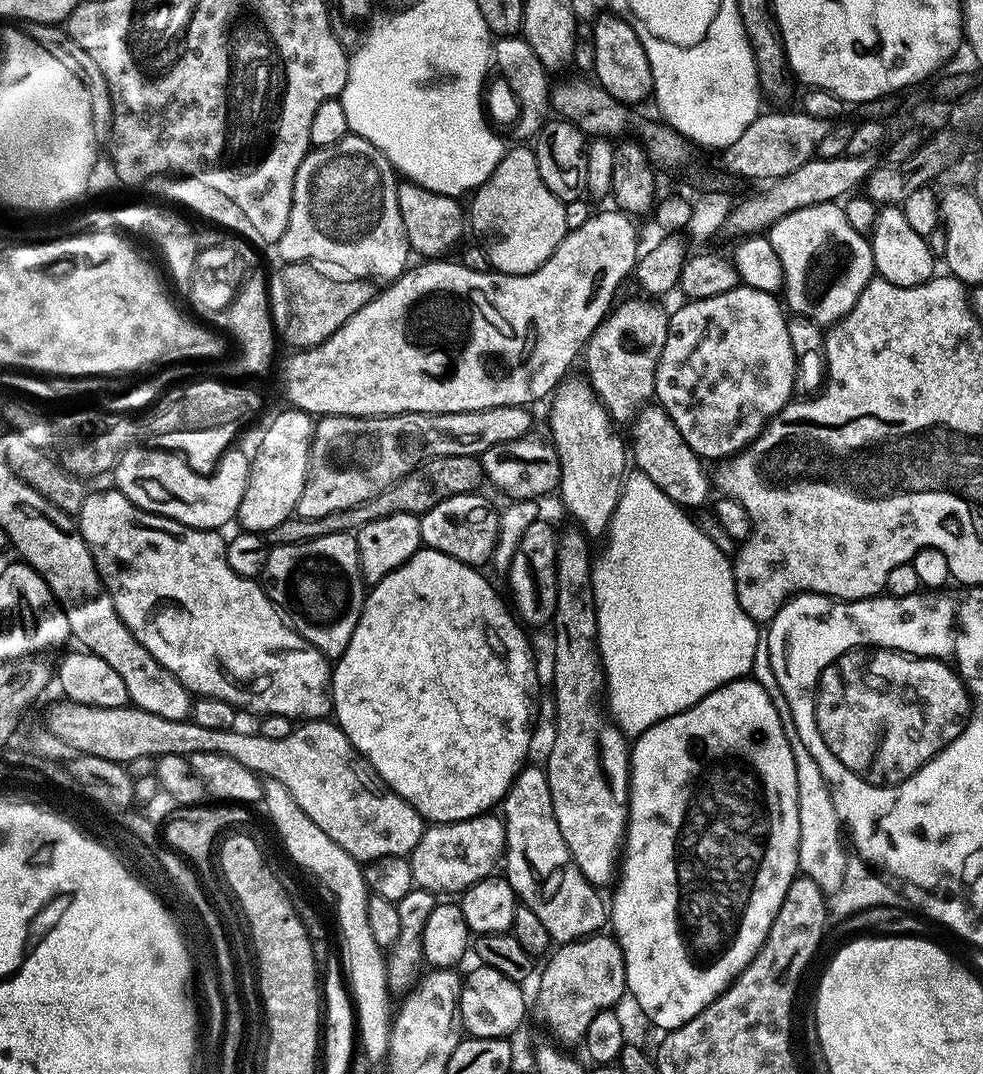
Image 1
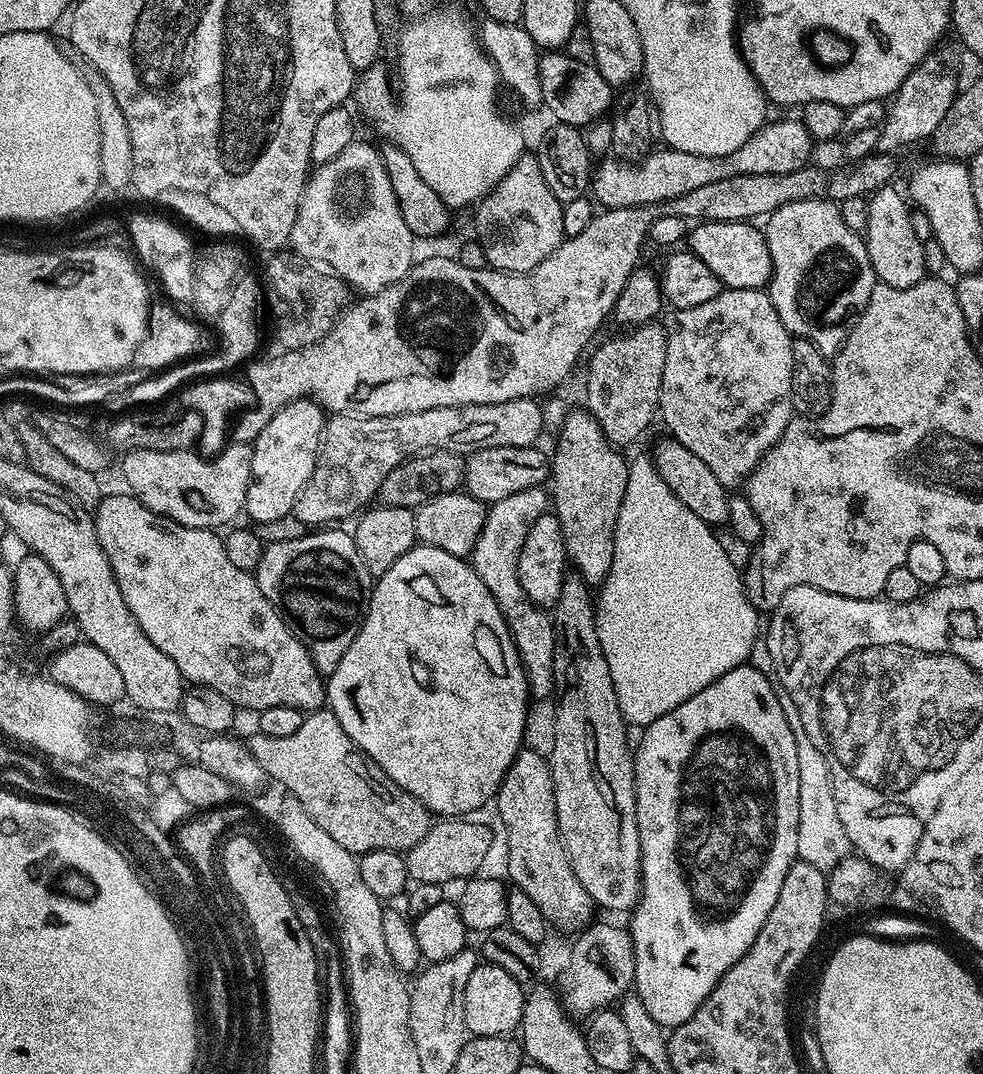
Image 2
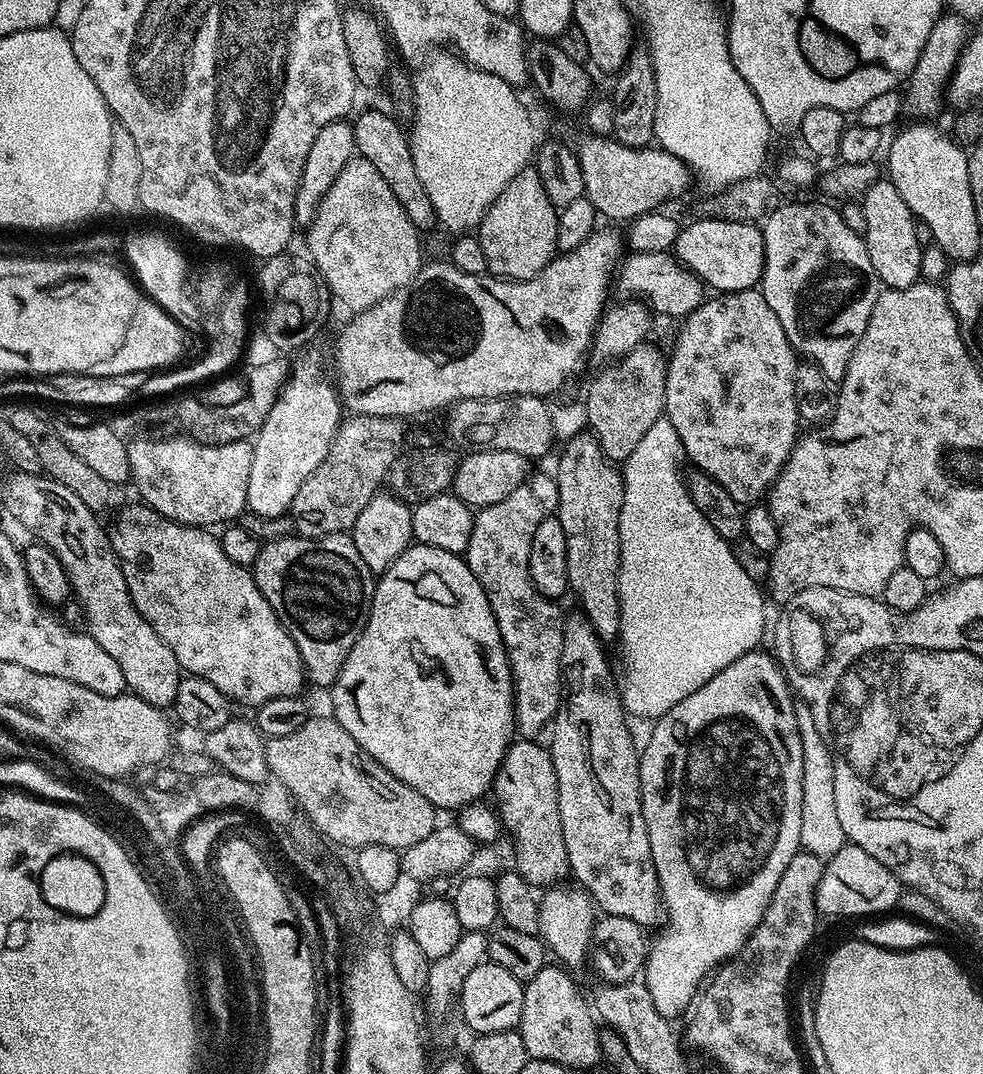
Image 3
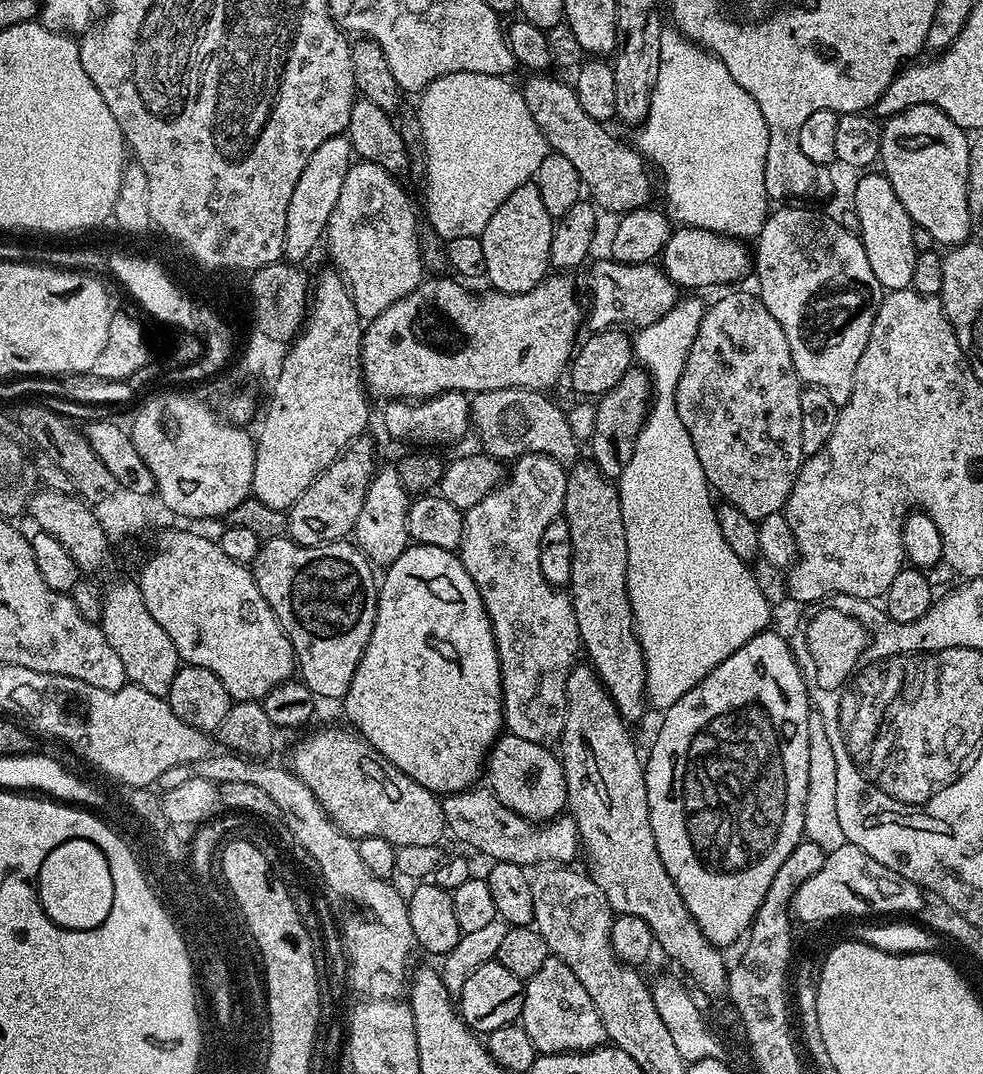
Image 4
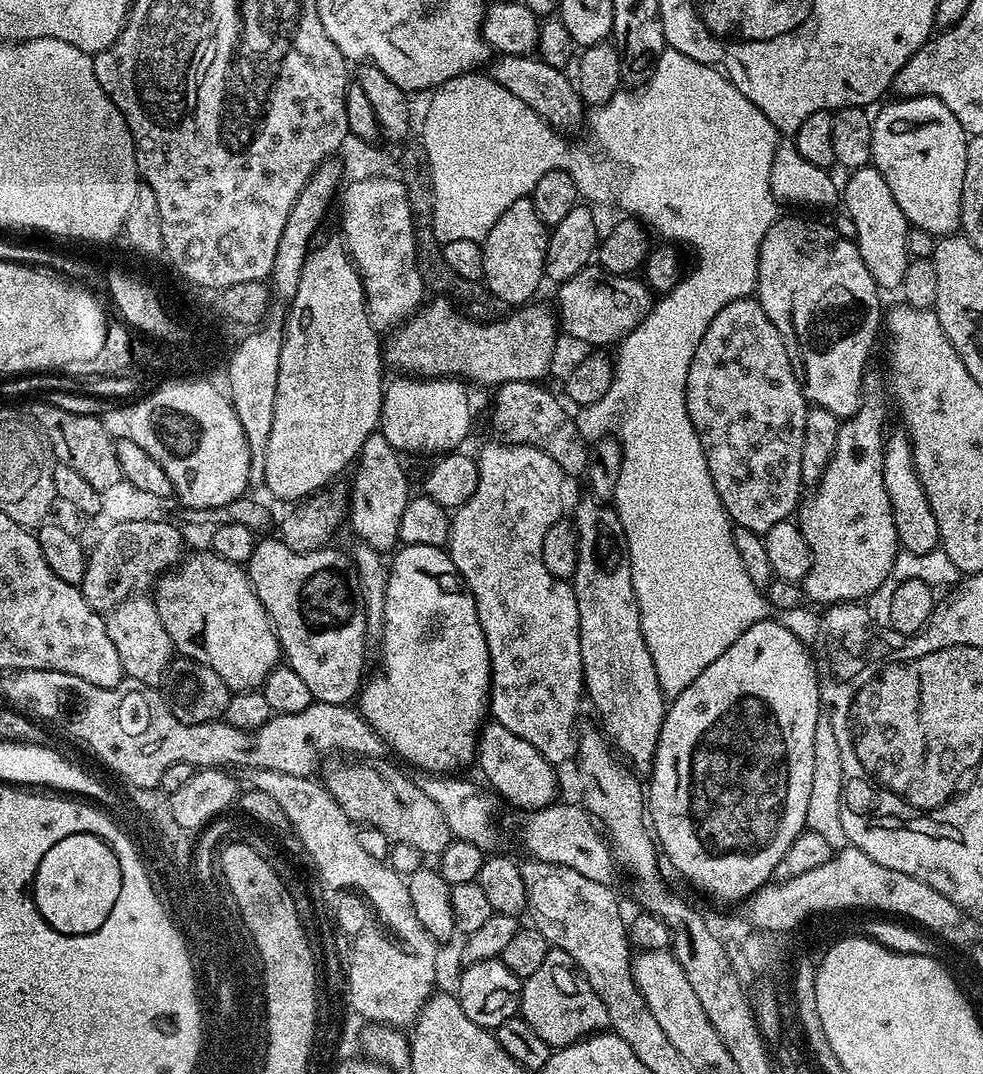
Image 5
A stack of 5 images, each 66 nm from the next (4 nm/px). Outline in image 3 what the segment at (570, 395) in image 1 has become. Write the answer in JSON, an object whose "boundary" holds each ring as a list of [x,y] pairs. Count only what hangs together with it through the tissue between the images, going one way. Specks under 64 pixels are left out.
{"boundary":[[[591,431],[579,432],[577,436],[567,437],[564,449],[560,452],[560,465],[554,469],[556,485],[558,486],[558,506],[554,515],[562,522],[562,531],[566,533],[566,570],[568,571],[568,586],[571,595],[576,595],[579,611],[583,612],[585,618],[590,622],[590,626],[596,631],[596,635],[601,641],[615,641],[620,634],[620,603],[618,602],[618,570],[620,569],[620,511],[624,501],[624,477],[621,469],[615,463],[604,456],[602,446],[597,442]]]}

